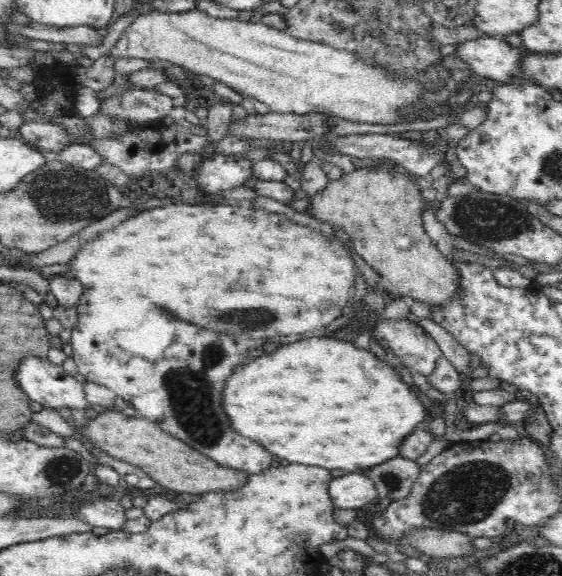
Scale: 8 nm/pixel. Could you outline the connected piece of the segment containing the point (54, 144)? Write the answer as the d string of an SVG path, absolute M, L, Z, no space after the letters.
M23 123L19 130L27 143L44 153L51 154L70 144L65 132L53 124Z

